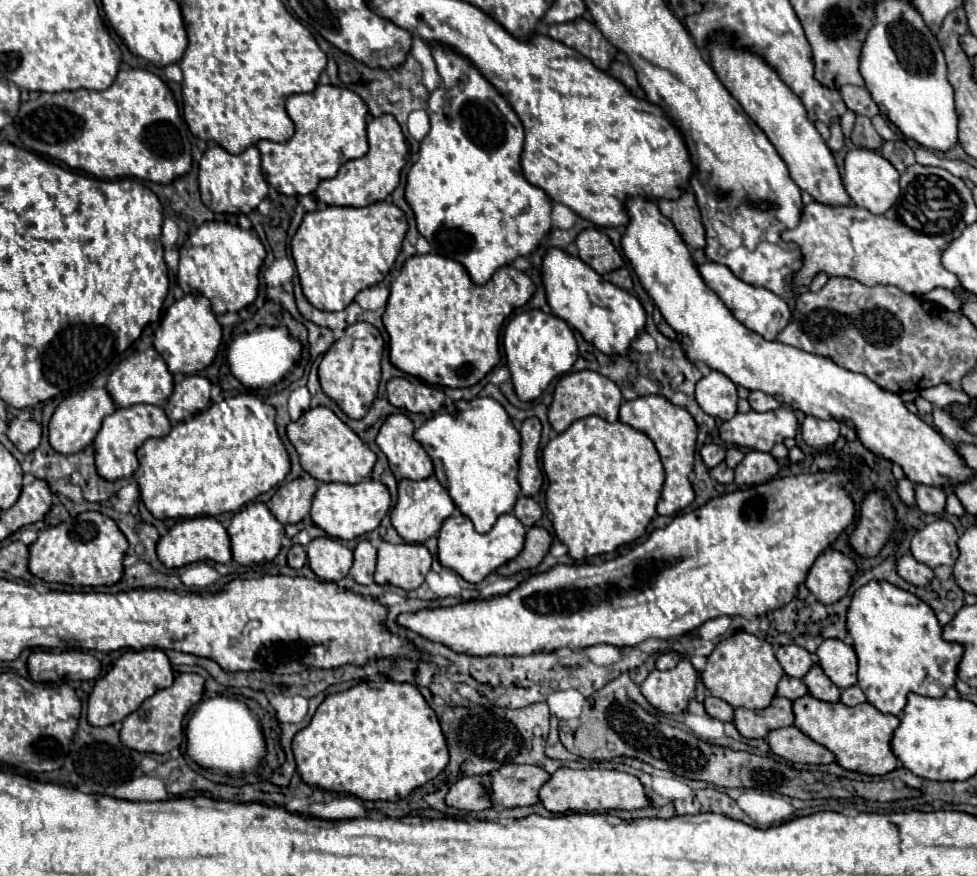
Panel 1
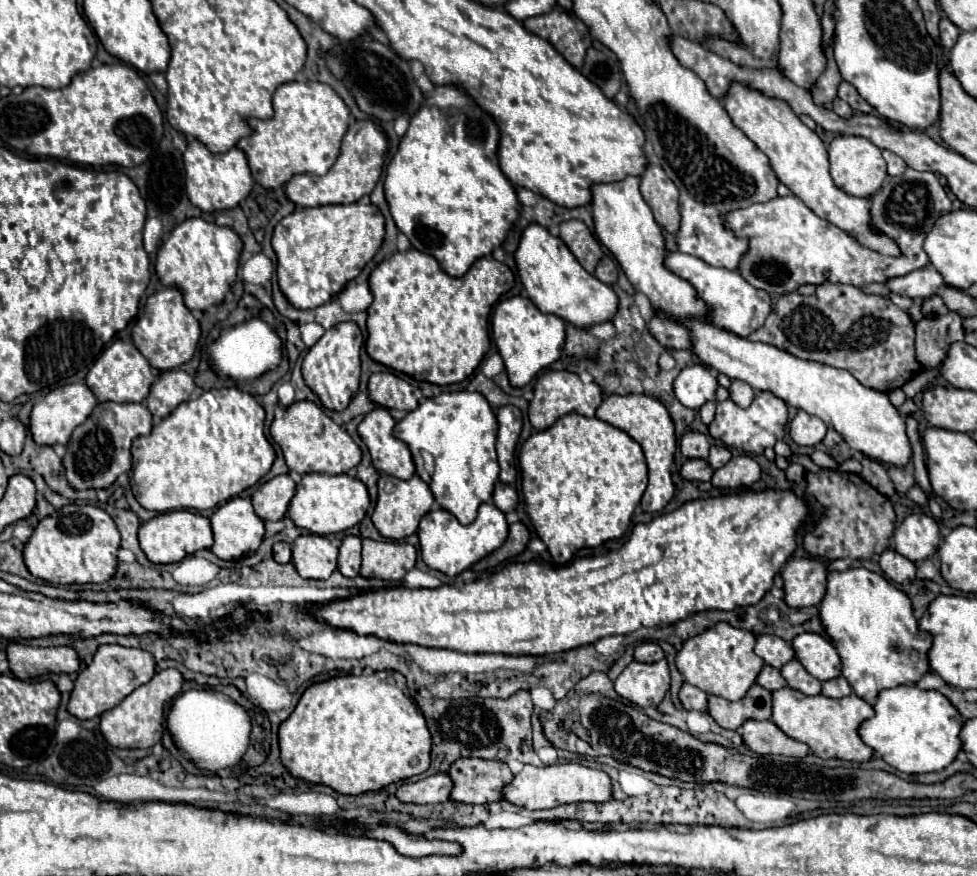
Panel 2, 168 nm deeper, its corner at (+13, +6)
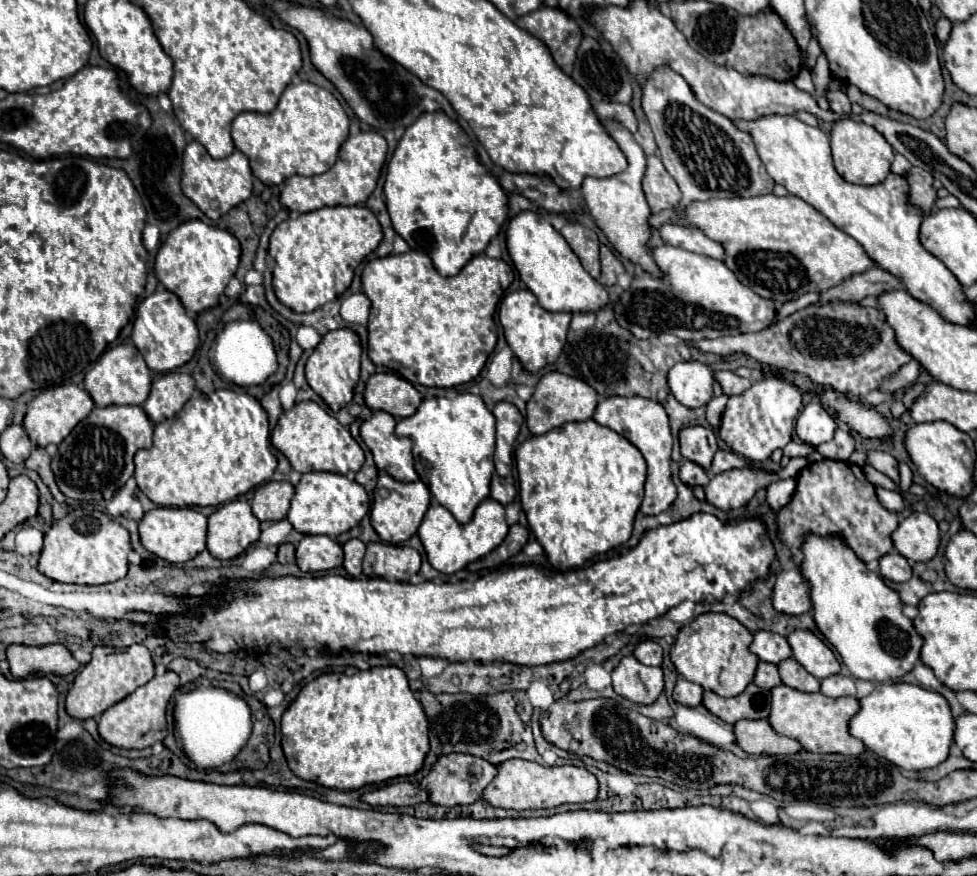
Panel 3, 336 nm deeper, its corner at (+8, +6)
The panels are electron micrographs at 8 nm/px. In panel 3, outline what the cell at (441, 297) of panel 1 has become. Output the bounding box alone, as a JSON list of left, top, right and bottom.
[361,250,513,388]

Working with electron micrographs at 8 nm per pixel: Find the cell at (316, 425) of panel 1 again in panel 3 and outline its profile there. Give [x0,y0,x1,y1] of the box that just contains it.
[271,402,363,474]

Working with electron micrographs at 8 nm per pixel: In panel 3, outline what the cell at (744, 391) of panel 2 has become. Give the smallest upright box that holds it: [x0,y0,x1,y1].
[713,370,751,396]

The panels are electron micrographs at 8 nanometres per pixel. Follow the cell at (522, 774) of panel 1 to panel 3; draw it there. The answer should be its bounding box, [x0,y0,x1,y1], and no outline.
[419,754,497,806]

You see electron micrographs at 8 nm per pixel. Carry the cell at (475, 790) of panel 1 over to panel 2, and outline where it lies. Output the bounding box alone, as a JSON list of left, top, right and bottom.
[396,772,454,804]

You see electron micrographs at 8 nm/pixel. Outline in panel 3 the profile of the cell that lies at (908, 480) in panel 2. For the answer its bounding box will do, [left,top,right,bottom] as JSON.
[867,452,899,482]

